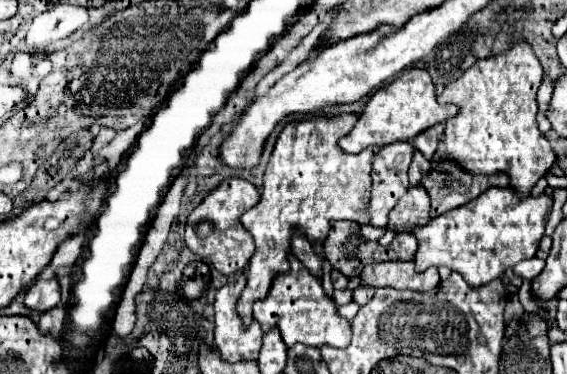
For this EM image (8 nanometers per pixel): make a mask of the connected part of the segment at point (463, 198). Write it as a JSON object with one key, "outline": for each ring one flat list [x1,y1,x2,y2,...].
{"outline":[[431,160,431,170,423,176,421,184,425,186,431,198,431,216,439,216,443,212,449,212,471,202,489,186,507,186,507,174,477,176,459,170,457,162,437,164]]}

